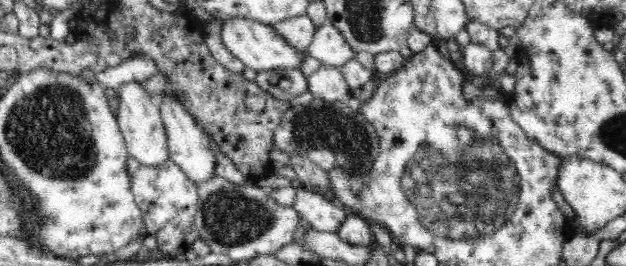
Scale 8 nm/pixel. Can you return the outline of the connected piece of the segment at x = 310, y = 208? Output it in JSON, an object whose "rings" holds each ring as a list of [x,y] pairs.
{"rings":[[[299,185],[297,189],[292,207],[318,232],[338,232],[342,220],[346,220],[346,216],[352,213],[351,210],[326,200],[326,197],[318,193],[310,192]]]}

